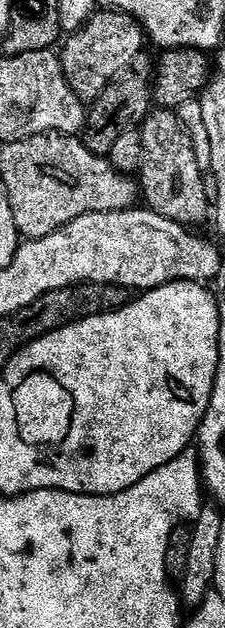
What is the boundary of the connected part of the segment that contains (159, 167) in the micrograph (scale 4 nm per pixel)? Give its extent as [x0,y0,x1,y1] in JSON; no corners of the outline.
[137,108,209,227]

